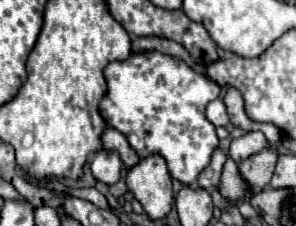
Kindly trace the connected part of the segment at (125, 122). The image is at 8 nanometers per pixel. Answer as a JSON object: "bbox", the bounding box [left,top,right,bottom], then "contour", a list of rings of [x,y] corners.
{"bbox":[99,51,221,185],"contour":[[[159,51],[131,53],[123,61],[109,63],[103,75],[107,81],[107,93],[99,103],[99,111],[105,123],[123,133],[141,159],[159,153],[165,159],[173,179],[179,179],[183,185],[195,183],[197,175],[209,165],[213,149],[219,145],[215,125],[205,117],[205,107],[209,101],[219,97],[221,87],[209,77],[195,73],[185,61],[179,61],[177,57],[167,57]]]}

